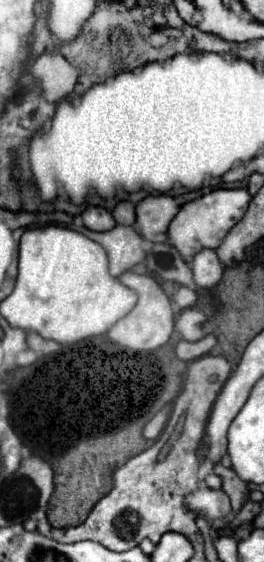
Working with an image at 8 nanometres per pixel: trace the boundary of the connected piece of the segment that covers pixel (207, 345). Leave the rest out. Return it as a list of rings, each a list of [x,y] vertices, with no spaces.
[[[206,336],[198,342],[186,342],[186,340],[180,340],[178,346],[176,346],[176,356],[184,362],[192,362],[204,354],[210,352],[210,348],[216,344],[216,338],[214,336]]]

